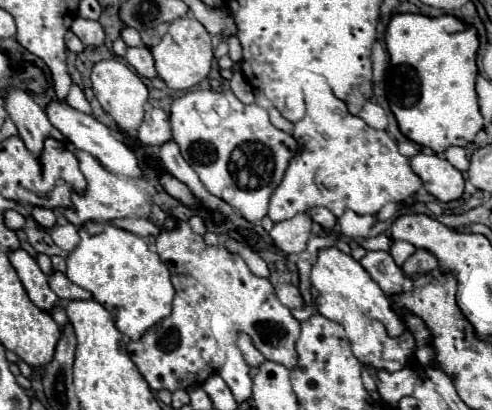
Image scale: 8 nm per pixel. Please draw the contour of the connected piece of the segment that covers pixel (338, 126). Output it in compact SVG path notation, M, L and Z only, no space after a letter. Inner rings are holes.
M313 72L298 77L296 84L303 84L307 113L293 129L299 151L291 159L281 185L271 195L269 217L275 223L317 205L327 207L337 217L345 209L353 209L359 215L375 215L389 201L399 203L417 193L423 181L413 173L409 159L399 153L387 131L373 129L361 117L351 115L345 103L333 97L323 77Z

